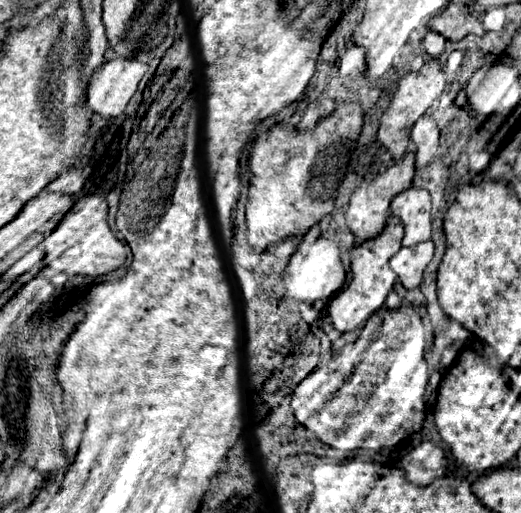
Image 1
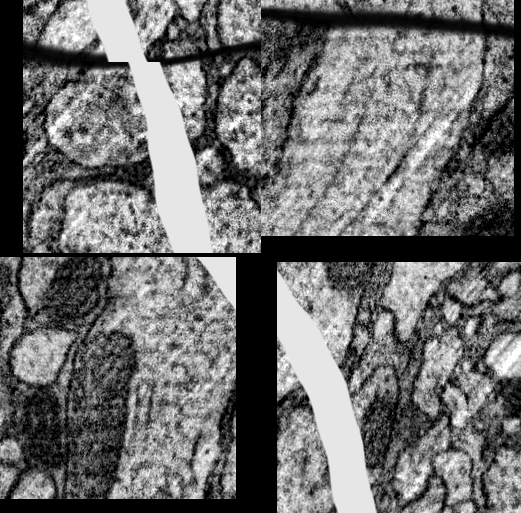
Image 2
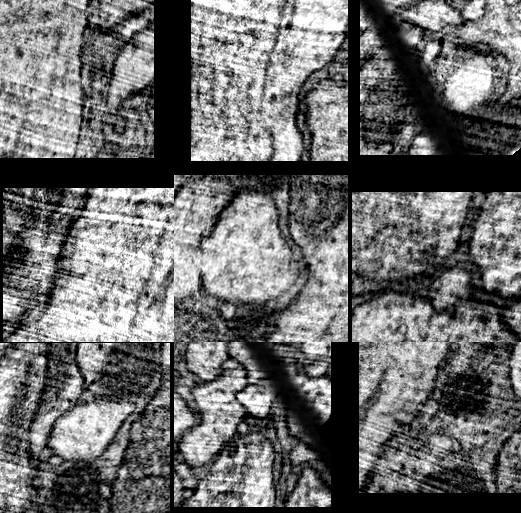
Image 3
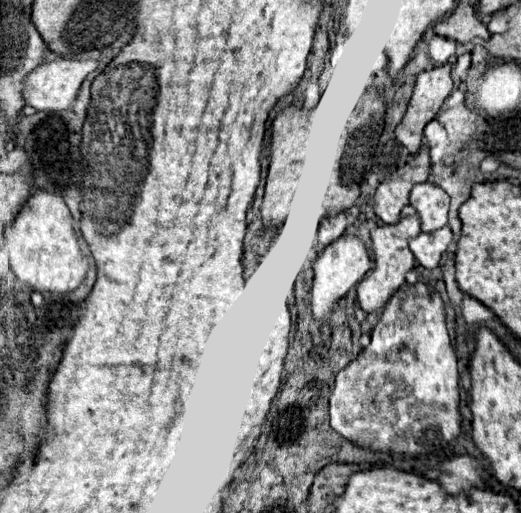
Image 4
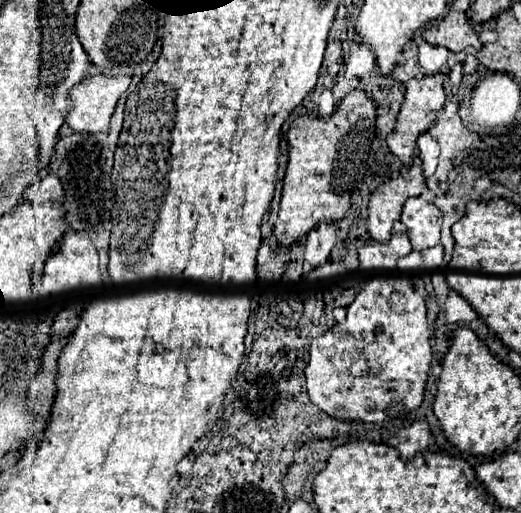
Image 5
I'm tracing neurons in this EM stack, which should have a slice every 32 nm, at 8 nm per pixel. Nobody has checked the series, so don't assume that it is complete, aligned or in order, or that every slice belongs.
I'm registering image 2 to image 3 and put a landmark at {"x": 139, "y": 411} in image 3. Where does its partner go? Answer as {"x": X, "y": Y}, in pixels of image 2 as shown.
{"x": 83, "y": 338}

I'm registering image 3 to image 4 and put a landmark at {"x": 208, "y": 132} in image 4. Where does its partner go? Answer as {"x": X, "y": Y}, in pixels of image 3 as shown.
{"x": 237, "y": 101}

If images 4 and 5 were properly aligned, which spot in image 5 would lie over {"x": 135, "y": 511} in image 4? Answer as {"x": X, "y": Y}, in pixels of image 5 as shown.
{"x": 137, "y": 501}

